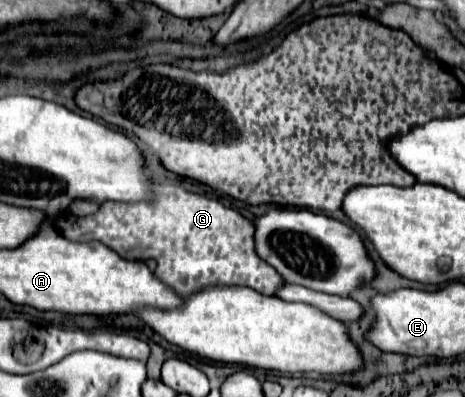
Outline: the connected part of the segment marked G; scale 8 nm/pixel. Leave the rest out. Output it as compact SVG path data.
M152 185L154 201L152 203L112 203L106 201L94 215L78 217L74 225L62 225L62 219L56 221L58 231L70 241L100 241L114 249L120 257L128 261L144 261L156 259L160 281L174 287L178 295L192 295L192 291L200 291L200 287L210 285L228 285L228 287L252 287L262 295L276 295L276 287L286 283L280 273L264 263L254 253L254 225L244 219L238 211L224 207L222 203L208 199L204 195L196 195L184 191L176 185Z

